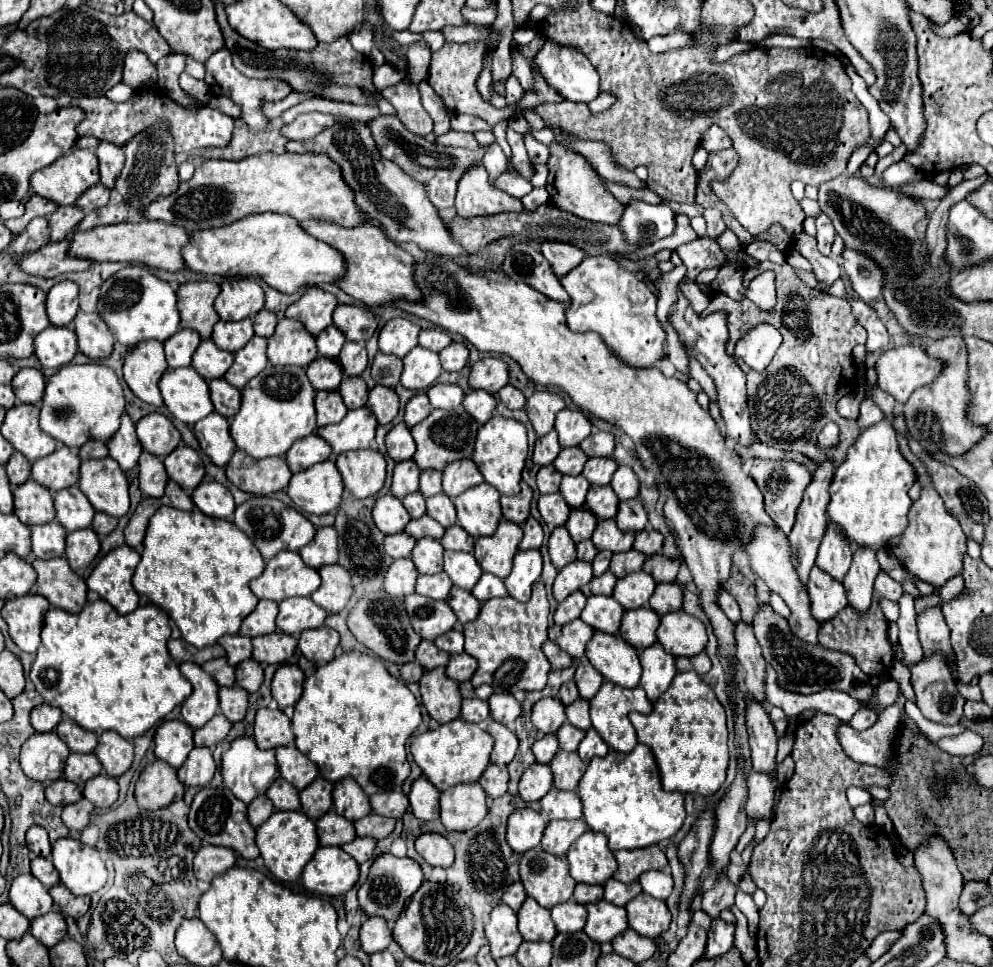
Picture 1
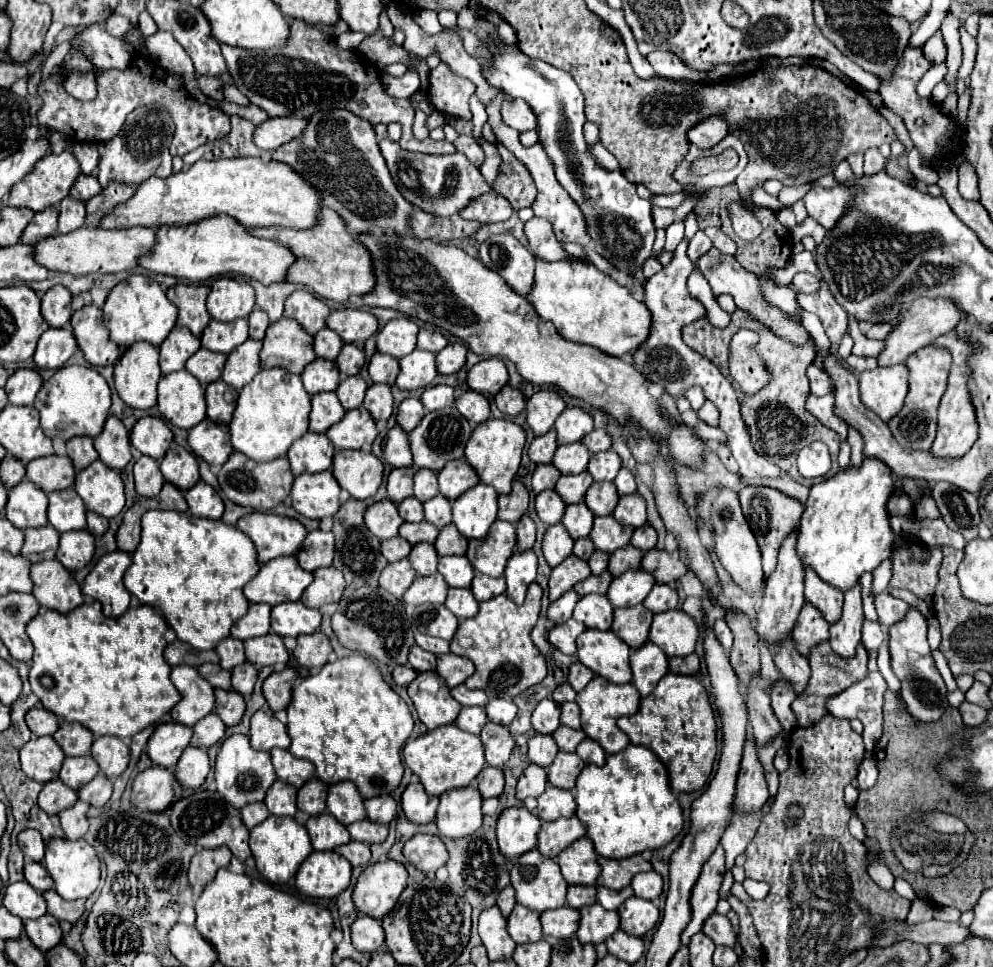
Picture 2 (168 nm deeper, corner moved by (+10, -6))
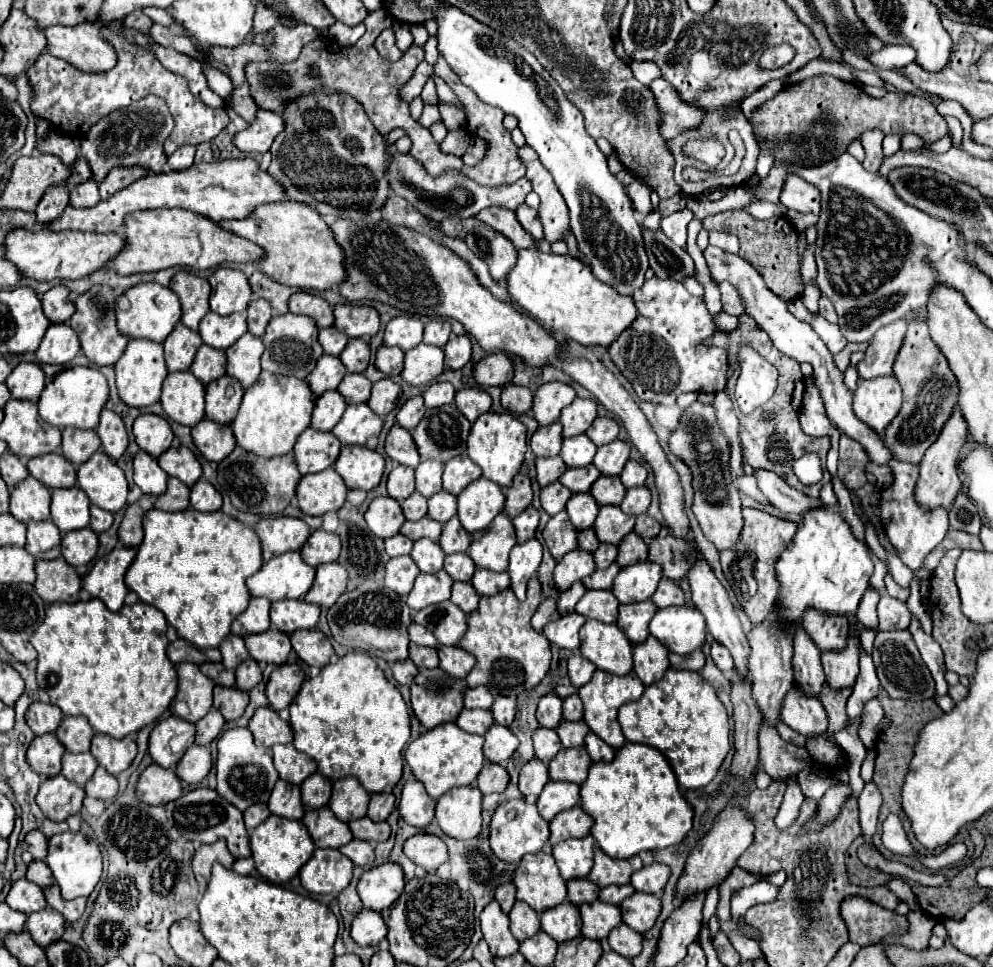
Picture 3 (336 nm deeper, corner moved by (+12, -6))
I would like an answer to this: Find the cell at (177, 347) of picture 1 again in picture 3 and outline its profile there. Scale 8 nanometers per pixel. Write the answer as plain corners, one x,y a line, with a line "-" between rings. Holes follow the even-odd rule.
178,323
174,327
174,331
168,335
168,339
164,341
164,359
166,359
168,371
190,369
200,345
202,345
200,335
192,329
184,327
182,323

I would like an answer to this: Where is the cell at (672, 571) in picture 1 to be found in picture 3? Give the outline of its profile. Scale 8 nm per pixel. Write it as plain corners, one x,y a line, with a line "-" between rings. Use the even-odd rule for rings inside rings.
658,535
648,545
648,561
658,563
662,567
664,577
680,581
688,573
692,553
684,541
672,535

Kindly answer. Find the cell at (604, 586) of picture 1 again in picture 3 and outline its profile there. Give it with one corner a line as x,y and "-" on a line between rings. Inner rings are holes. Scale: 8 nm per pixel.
612,563
604,571
596,569
592,575
588,575
586,579
582,579
582,583
584,583
586,589
610,589
614,577
618,575
618,571
620,571
620,567
616,567
616,563

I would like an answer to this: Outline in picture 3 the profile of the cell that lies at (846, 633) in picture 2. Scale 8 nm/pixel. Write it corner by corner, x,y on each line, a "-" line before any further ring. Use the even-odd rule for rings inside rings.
848,615
848,623
850,623
848,645
842,651
822,651
822,667
826,673
826,681
832,685
832,689
854,685
856,679
852,679
852,675
858,675
860,631
854,615

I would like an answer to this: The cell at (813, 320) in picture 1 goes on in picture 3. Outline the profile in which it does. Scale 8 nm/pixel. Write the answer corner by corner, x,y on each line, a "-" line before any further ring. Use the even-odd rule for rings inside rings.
740,315
738,317
738,327
734,331
718,331
714,333
712,337
704,339
704,345
706,347
722,347
726,349
728,353
728,363
734,363
734,357
736,357
736,343
752,343
752,347
756,347
756,351
766,359
770,361
780,377
778,377
778,389
774,393
774,397
764,405
764,409
758,409
758,411
752,411
750,415
744,415
740,409
736,409
736,415
740,419
740,441
742,441
742,449
744,449
744,459
748,461
748,465
752,469
768,469
768,471
774,471
778,475
782,475
782,479
792,485
794,489
798,491
806,491
810,487
802,485
794,471
792,471
792,461
802,457
804,453
808,451
816,451
820,453
820,459
822,459
822,465
826,461
826,453
828,453
828,447
830,447
830,439
828,437
810,437
806,435
802,429
800,429
800,407
802,407
802,395
804,395
804,389
806,389
806,383
804,383
804,375
800,373
800,365
794,361
794,359
788,359
784,357
780,351
776,351
776,347
772,345
772,341
768,339
768,335
764,335
764,331
760,331
756,327
756,323
752,323
752,319
748,319
748,315
-
762,411
768,411
772,413
772,419
762,415

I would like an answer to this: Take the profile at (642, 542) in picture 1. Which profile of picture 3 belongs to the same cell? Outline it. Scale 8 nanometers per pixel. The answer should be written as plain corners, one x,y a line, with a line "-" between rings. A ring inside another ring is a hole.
638,515
636,517
636,527
634,527
634,531
646,541
646,543
650,543
658,533
660,533
660,523
658,521
654,521
650,515

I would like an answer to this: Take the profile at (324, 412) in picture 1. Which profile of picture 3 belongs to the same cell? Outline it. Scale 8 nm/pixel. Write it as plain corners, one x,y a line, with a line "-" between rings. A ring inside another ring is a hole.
328,391
316,399
316,407
312,413
312,429
330,431
346,411
346,403
338,391

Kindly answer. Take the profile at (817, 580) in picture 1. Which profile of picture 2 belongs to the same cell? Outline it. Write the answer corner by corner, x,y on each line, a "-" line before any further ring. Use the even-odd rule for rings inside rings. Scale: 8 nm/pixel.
804,605
800,615
798,615
798,621
796,621
796,627
792,631
792,639
796,643
796,649
800,651
800,655
804,655
806,659
810,657
810,651
828,639
828,623
822,619
820,611
816,611
814,607
810,605

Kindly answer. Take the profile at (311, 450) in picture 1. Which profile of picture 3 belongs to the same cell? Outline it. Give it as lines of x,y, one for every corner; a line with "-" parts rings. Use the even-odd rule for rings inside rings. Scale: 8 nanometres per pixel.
306,429
294,445
294,461
298,465
300,475
318,473
334,465
338,459
342,443
332,435
316,429

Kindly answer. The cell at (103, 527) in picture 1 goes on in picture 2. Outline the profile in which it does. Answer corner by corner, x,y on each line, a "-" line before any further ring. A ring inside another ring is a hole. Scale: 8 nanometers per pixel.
88,511
88,531
94,535
94,537
100,537
108,531
108,519
106,517
100,517
98,513
92,513

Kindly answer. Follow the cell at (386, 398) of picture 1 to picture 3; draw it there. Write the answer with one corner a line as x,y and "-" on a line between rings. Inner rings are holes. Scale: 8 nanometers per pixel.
382,379
372,385
372,397
368,399
368,405
376,415
384,417
396,407
398,395
400,395
400,385
394,383
392,379

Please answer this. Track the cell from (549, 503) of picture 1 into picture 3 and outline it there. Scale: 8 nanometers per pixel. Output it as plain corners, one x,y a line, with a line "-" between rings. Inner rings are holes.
556,481
556,483
552,483
552,485
548,485
548,487
544,487
544,489
540,491
540,505
542,505
542,509
544,509
550,517
554,517
556,513
564,511
566,501
570,499
570,495
572,495
572,493
570,493
564,485
560,485
560,483

